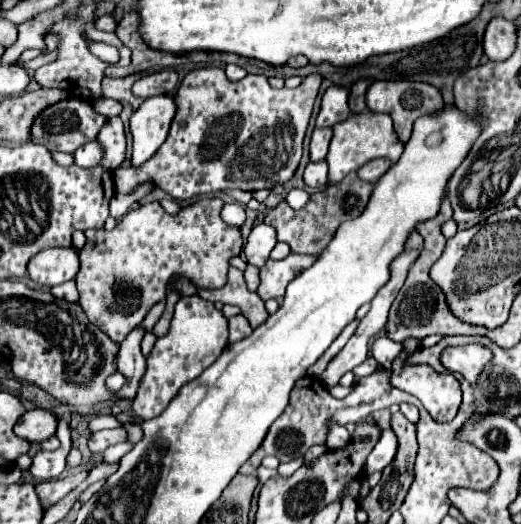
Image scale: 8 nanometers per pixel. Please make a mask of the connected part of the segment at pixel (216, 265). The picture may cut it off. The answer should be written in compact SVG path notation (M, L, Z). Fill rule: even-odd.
M202 198L180 208L178 214L168 214L158 202L150 202L130 210L110 232L86 230L88 240L80 250L80 272L76 276L76 286L80 292L78 304L86 312L88 320L104 330L114 342L122 342L144 320L148 310L164 298L166 284L174 274L184 274L196 288L222 288L226 284L230 258L238 256L242 250L240 230L226 226L220 218L222 206L224 200L220 198Z

